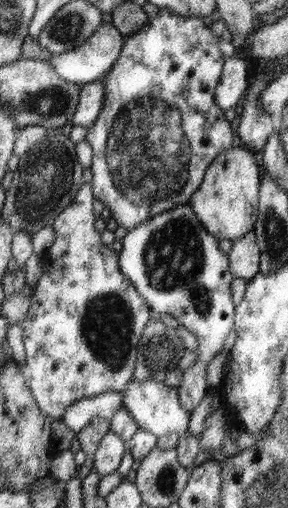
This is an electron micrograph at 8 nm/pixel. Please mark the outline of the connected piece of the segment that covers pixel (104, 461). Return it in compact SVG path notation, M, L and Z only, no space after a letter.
M111 432L105 434L105 437L99 443L95 451L95 462L93 469L97 472L99 478L107 475L113 475L121 464L128 443L120 435Z

